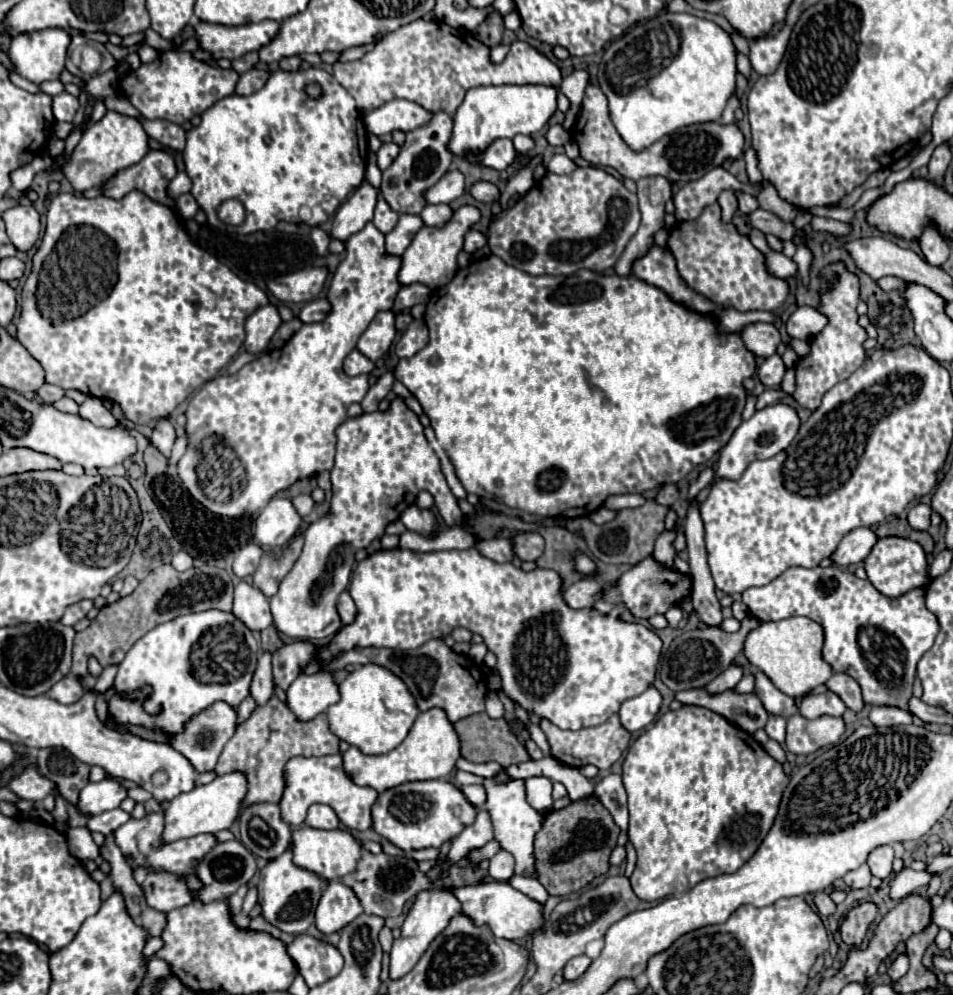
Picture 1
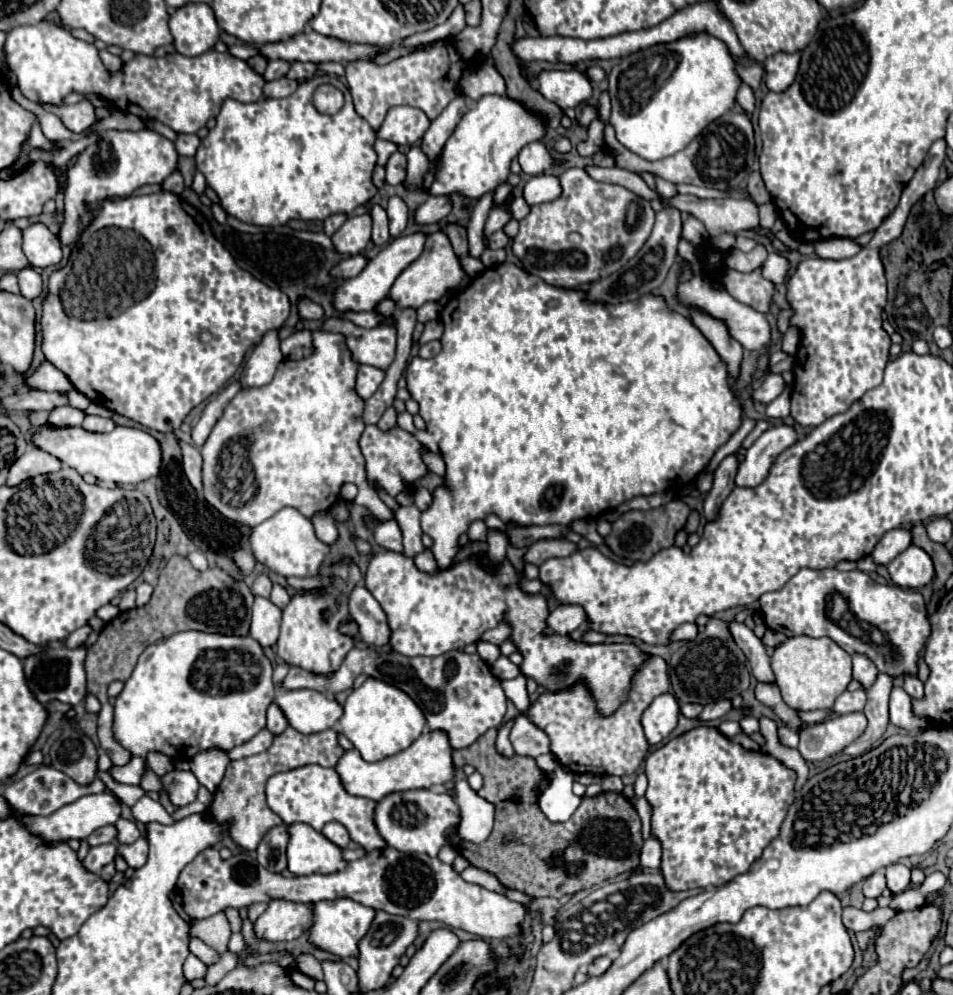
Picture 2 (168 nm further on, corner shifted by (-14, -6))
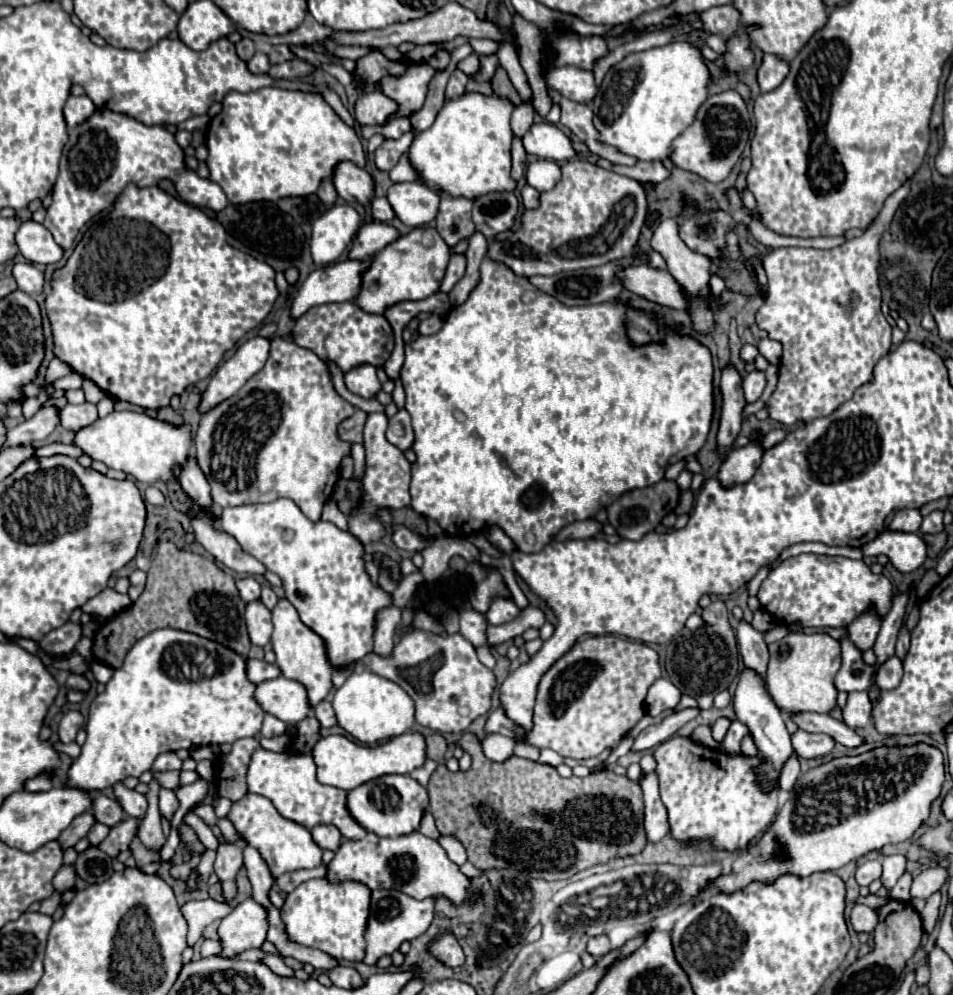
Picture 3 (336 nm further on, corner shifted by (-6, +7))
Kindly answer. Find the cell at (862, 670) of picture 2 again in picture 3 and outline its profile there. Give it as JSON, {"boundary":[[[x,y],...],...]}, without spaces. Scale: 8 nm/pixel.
{"boundary":[[[867,612],[867,614],[859,616],[851,626],[847,626],[849,640],[855,644],[855,648],[865,652],[865,650],[873,648],[879,626],[881,626],[881,620],[873,612]]]}

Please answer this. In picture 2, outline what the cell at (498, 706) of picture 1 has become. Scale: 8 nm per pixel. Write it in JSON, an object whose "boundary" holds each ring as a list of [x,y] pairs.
{"boundary":[[[509,721],[505,727],[499,729],[499,735],[497,735],[497,741],[495,741],[495,749],[499,755],[503,757],[513,757],[513,747],[511,747],[511,741],[509,741],[509,729],[511,729],[513,721]]]}

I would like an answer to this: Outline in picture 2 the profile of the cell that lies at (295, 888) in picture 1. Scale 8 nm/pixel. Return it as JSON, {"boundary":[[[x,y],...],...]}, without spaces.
{"boundary":[[[275,899],[269,909],[255,921],[255,937],[265,941],[297,939],[311,925],[311,905]]]}

